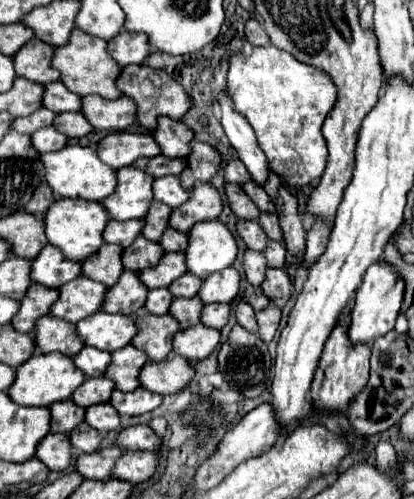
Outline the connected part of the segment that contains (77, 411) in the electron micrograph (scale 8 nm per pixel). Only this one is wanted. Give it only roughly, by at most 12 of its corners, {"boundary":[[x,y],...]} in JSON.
{"boundary":[[72,400],[50,406],[50,432],[70,432],[84,420]]}

